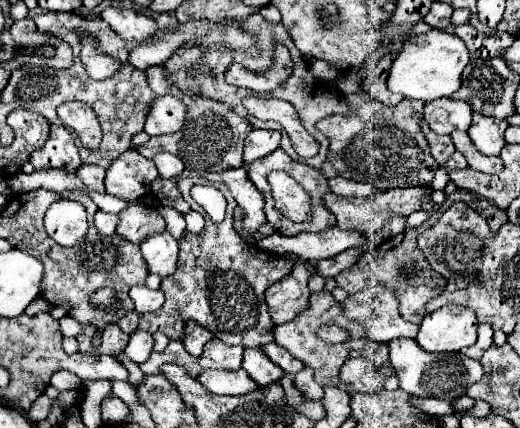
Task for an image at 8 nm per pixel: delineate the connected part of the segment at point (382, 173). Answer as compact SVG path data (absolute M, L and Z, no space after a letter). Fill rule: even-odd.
M360 91L360 95L346 95L346 99L356 107L356 115L332 115L320 121L320 131L330 141L328 159L320 169L322 175L326 179L344 177L372 183L382 189L428 185L438 169L438 163L432 159L428 143L420 131L424 103L402 99L398 105L388 107L380 101L374 103L366 91Z

